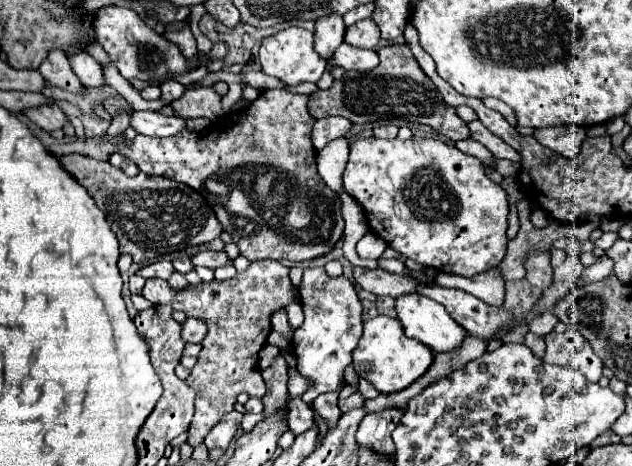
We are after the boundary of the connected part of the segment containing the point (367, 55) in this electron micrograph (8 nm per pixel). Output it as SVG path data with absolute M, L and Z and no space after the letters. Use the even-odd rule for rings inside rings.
M342 44L334 52L334 64L342 66L344 70L360 70L368 72L378 66L378 54L374 50L364 50L364 48L354 48L350 44Z

